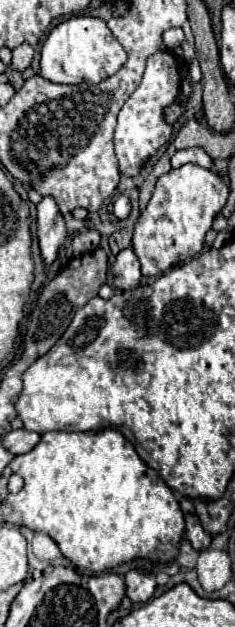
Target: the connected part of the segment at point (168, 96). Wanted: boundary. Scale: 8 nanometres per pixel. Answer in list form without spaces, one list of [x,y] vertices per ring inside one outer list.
[[[159,52],[153,54],[147,60],[147,68],[143,74],[143,80],[139,88],[129,96],[129,100],[123,104],[117,128],[115,128],[115,154],[119,160],[119,170],[125,176],[135,176],[141,172],[141,162],[149,156],[155,156],[163,146],[169,144],[173,136],[173,126],[169,126],[163,120],[163,108],[173,104],[179,92],[179,70],[177,60],[171,52]]]

